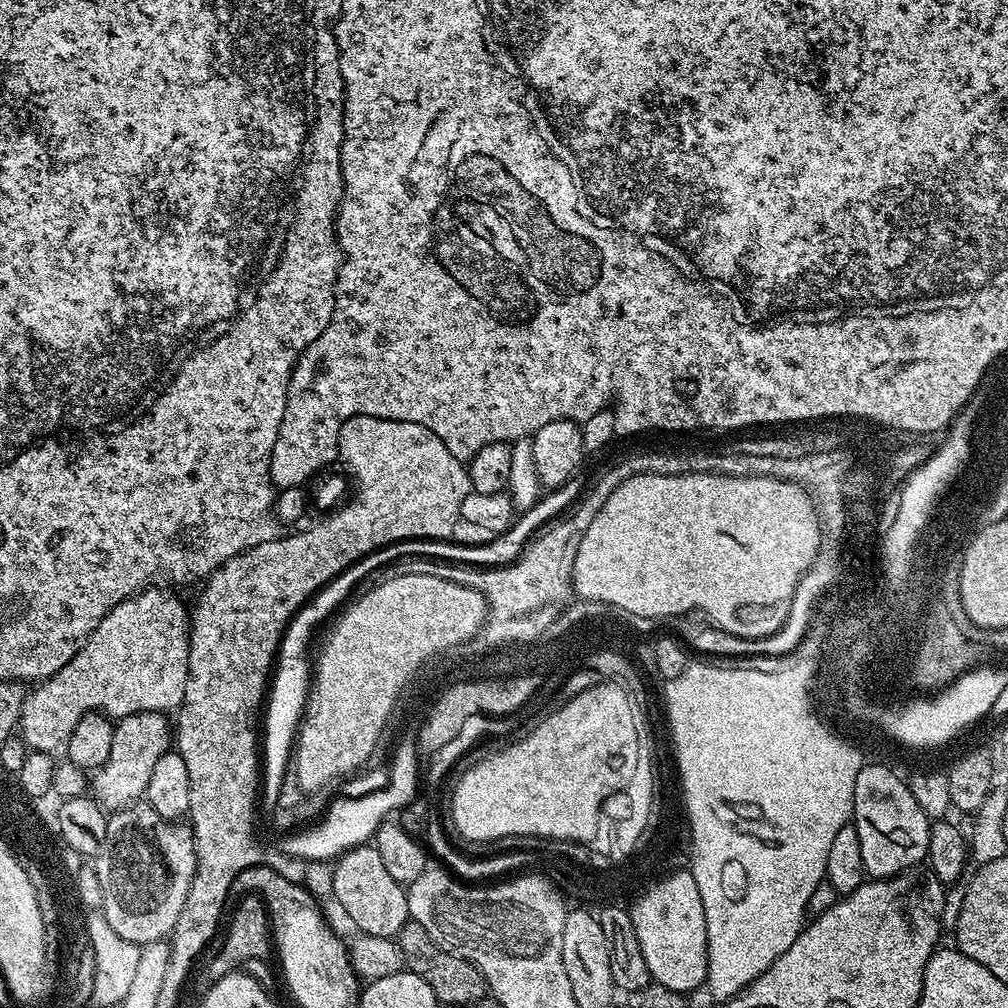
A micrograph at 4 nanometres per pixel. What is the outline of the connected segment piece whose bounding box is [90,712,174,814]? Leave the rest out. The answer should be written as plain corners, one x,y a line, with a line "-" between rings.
139,712
125,716
114,727
114,742
110,745
110,758
95,769
91,795
105,813
115,814
132,807
144,796
150,782
150,773
174,740
174,728
163,712

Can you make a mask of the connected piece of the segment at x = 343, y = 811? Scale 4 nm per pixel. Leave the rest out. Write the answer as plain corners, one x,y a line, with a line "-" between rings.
410,732
410,734
406,735
404,739
402,739
396,746
395,750
394,750
394,756
390,762
390,772
388,774
388,780
389,780
389,784
388,786
384,786
366,796
362,796
360,797
356,802
336,802
334,803
326,812
326,816
324,818
324,821
320,822
317,821
316,823
313,823
312,825
309,825
308,827
305,828
300,828
297,829
295,832
286,834
282,836
282,840
276,844
276,848
279,852
284,853
284,855
288,855
292,858
298,858
300,860
312,860
312,861
316,861
316,862
330,862
333,861
334,859
337,859
338,857
342,856
343,854
345,854
346,852
348,852
350,849
352,848
358,848
358,847
363,847
364,845
367,845
374,837
376,834
376,830
379,828
379,826
384,823
385,819
387,819
388,817
391,817
394,813
394,811
396,811
396,813
398,811
401,811
405,805
407,805
409,803
409,801
411,801
412,799
415,799
417,797
416,790
418,788
418,776
419,776
419,780
420,780
420,773
422,770
422,762
420,764
419,760
421,761
421,759
419,758
420,753
418,750
418,743
417,743
417,735
415,733

